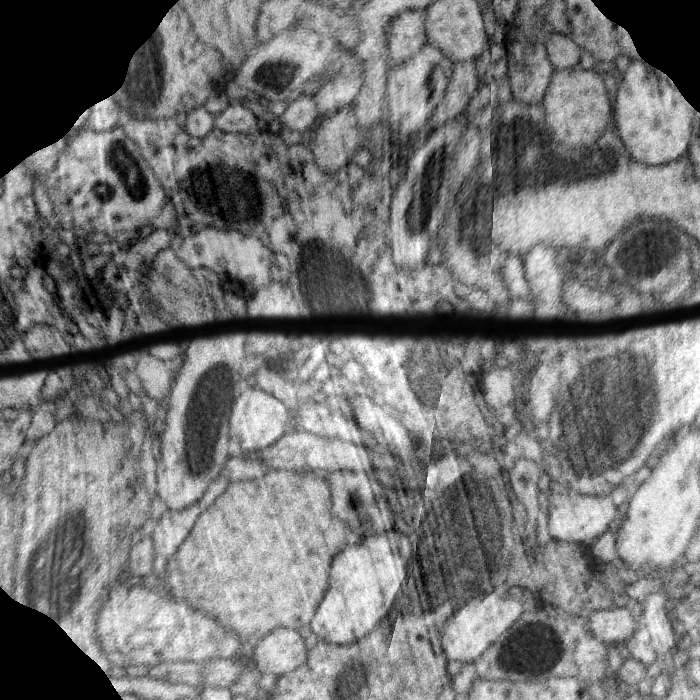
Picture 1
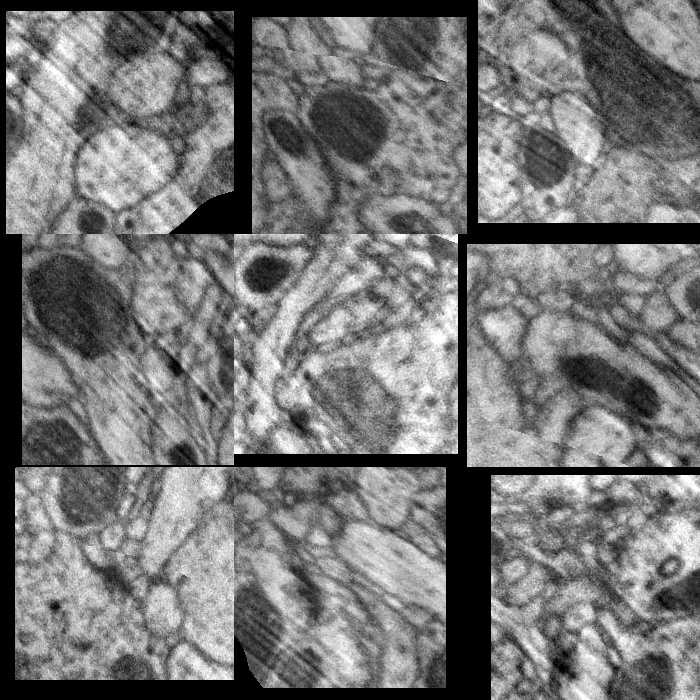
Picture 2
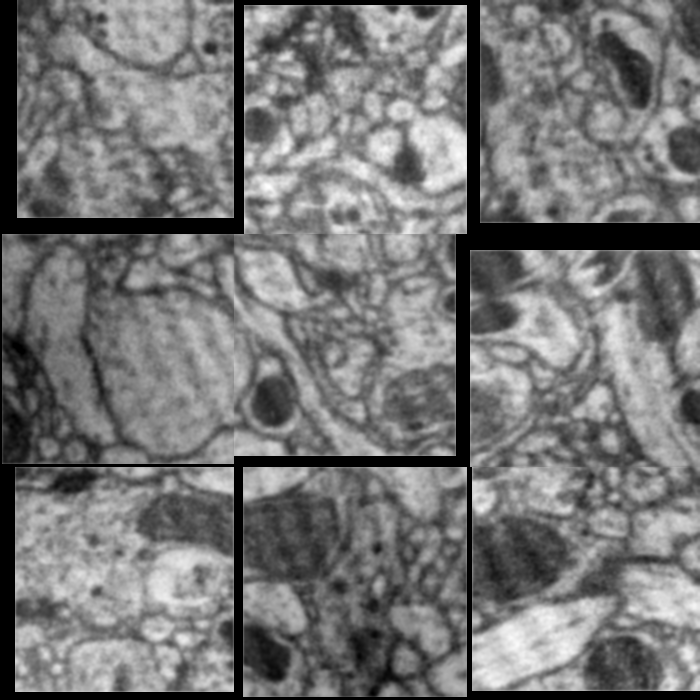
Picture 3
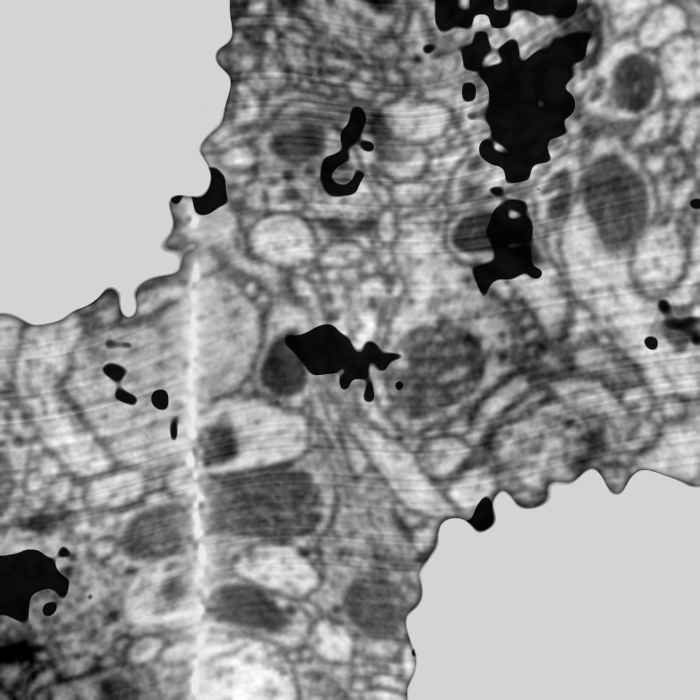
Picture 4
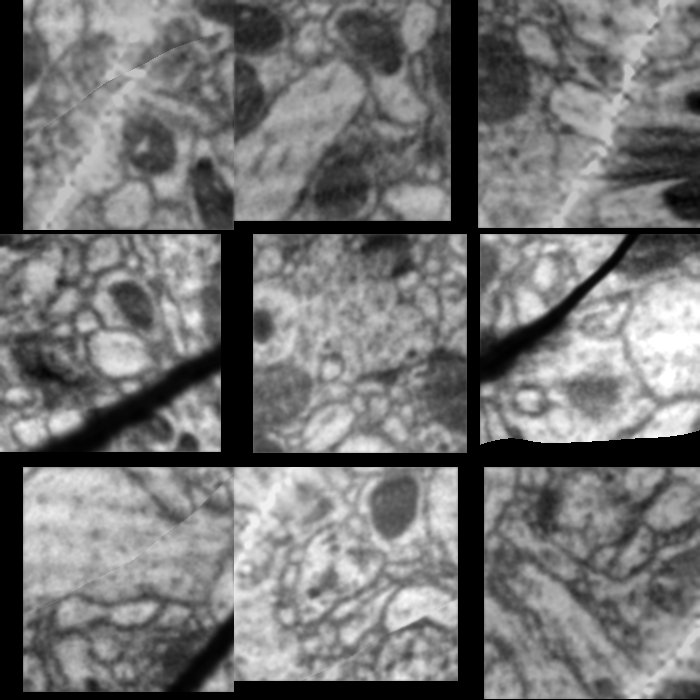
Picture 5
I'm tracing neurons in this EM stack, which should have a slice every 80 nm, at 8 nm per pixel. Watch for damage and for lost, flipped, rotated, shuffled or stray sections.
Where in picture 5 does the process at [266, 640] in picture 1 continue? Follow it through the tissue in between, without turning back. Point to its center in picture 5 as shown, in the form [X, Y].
[327, 424]

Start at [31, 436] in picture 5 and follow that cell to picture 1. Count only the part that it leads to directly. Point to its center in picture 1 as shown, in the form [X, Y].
[240, 118]

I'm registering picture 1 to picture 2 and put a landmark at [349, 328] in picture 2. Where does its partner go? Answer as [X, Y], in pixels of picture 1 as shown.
[373, 407]

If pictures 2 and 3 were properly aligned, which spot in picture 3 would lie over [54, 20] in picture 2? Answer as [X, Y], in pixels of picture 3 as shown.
[595, 378]

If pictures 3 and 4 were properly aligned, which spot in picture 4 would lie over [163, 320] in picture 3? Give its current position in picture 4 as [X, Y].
[161, 342]

